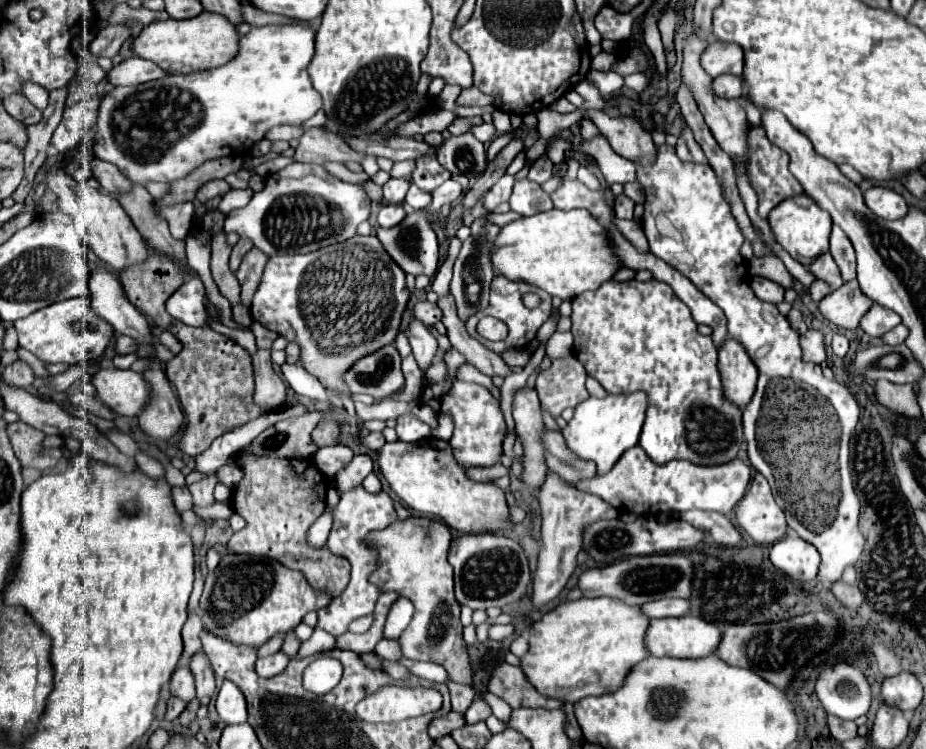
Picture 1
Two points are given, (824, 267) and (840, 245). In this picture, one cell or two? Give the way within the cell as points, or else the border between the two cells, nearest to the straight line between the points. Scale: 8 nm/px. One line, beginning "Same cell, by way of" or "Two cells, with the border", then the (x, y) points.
Two cells, with the border (829, 252), (833, 256), (834, 262), (838, 265), (838, 270), (840, 271), (841, 277), (843, 278), (844, 282)

